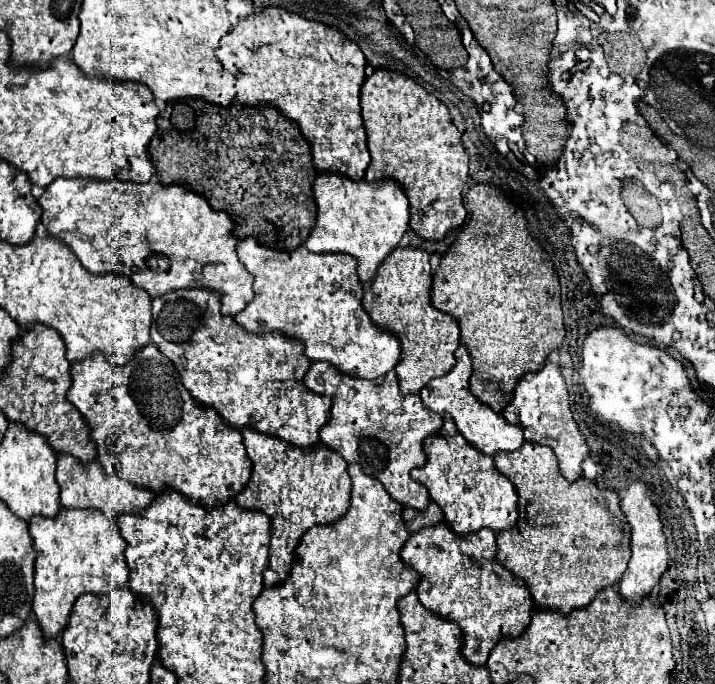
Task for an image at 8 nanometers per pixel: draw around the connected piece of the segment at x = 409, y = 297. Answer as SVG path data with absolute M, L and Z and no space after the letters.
M396 246L378 266L376 276L368 284L362 298L364 310L368 310L370 318L378 326L390 330L402 342L402 356L396 364L396 374L400 380L400 392L404 396L418 394L420 388L426 386L432 378L448 374L456 364L454 352L460 346L458 320L432 306L430 288L430 254L414 246Z

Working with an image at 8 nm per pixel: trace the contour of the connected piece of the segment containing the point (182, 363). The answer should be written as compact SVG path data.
M172 290L172 294L164 294L164 296L158 296L152 300L152 330L150 330L150 336L152 336L152 342L158 344L160 352L170 358L170 362L176 366L176 370L180 372L180 378L182 378L182 384L190 390L192 398L198 400L198 404L202 406L214 406L216 412L234 428L244 428L244 426L250 426L262 434L270 434L270 436L276 436L280 440L286 440L290 442L292 446L298 446L298 448L312 448L320 442L320 428L328 422L330 418L330 406L332 406L332 398L330 396L320 396L320 394L314 394L312 390L308 390L304 386L304 374L310 366L310 360L306 358L304 354L304 346L302 342L294 340L294 338L288 338L284 336L282 332L270 332L270 334L250 334L246 330L242 330L232 316L224 316L220 312L220 294L216 290Z

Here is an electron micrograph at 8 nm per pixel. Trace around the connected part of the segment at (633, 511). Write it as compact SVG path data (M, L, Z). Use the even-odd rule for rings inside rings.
M632 482L626 492L622 494L620 508L628 518L628 524L632 526L632 558L628 562L626 574L620 578L620 594L626 600L640 602L646 594L652 592L656 582L660 580L662 572L668 566L668 548L666 548L666 536L660 522L660 512L652 498L648 496L648 488L644 482Z

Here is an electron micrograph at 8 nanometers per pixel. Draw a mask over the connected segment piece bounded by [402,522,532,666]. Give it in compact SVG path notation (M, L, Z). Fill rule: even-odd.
M438 522L438 526L426 526L410 536L406 546L402 548L402 560L410 564L420 576L420 584L416 588L420 602L430 608L434 614L456 622L464 634L464 648L462 654L468 662L476 666L484 666L488 660L490 650L502 636L516 636L526 630L530 624L532 608L530 608L530 594L526 594L526 586L514 578L502 564L496 562L496 532L494 530L478 530L468 534L466 538L458 538L454 530L446 526L446 522Z

